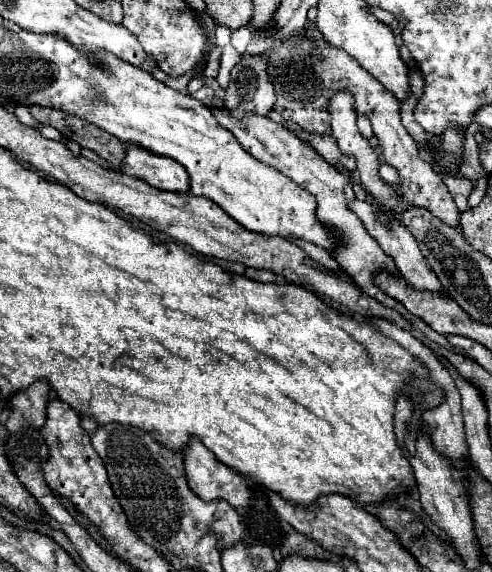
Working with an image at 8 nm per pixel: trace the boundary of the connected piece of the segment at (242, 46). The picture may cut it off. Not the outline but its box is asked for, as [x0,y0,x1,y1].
[231,27,253,55]

